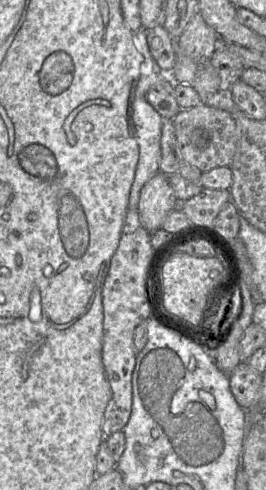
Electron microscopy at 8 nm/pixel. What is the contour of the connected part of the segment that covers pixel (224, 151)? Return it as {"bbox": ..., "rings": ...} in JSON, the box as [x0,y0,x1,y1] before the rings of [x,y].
{"bbox":[173,104,237,173],"rings":[[[199,104],[180,112],[173,118],[175,140],[181,158],[202,173],[230,166],[237,147],[237,128],[234,118],[225,110]]]}

